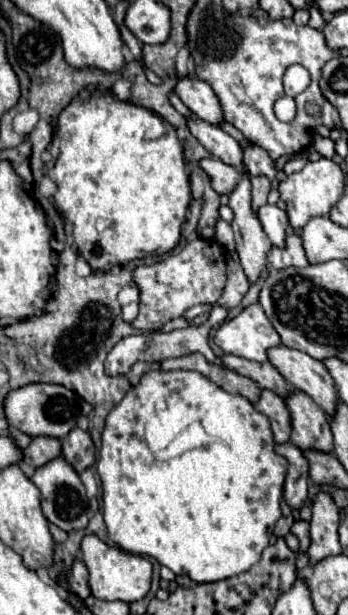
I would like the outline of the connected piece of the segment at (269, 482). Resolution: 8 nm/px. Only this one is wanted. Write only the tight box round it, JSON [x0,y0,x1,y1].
[97,370,287,584]

